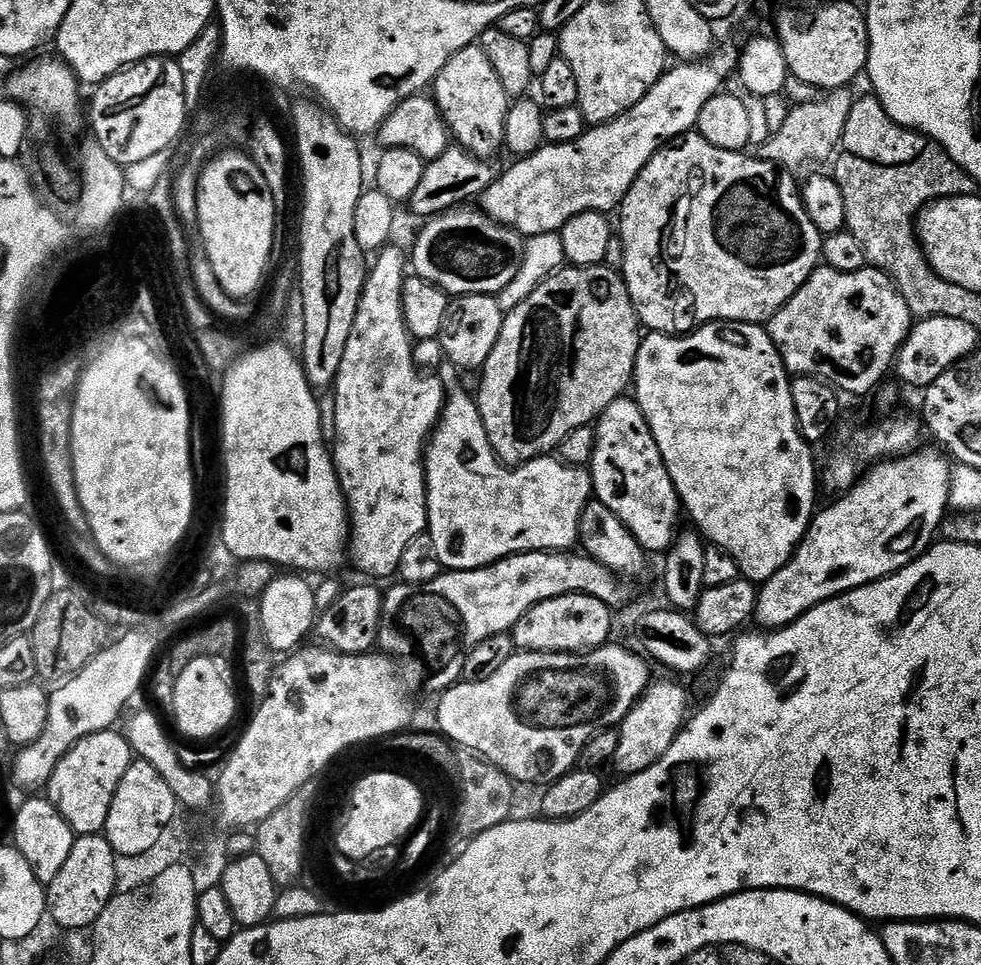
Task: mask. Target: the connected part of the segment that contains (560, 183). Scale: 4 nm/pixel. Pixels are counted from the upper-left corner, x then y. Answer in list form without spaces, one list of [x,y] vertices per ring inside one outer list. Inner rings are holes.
[[[724,48],[713,51],[710,56],[697,63],[677,63],[669,67],[661,80],[652,87],[630,110],[626,111],[616,120],[607,124],[598,124],[589,127],[583,136],[574,142],[565,144],[545,143],[530,155],[517,159],[503,169],[497,179],[489,188],[478,197],[479,207],[488,219],[495,224],[504,224],[519,232],[521,237],[537,236],[547,232],[559,232],[570,218],[583,212],[602,212],[605,214],[619,209],[624,195],[638,178],[640,171],[654,158],[659,148],[669,144],[679,136],[685,135],[700,123],[700,115],[706,102],[721,91],[720,88],[728,80],[728,75],[735,73],[738,68],[737,49]]]

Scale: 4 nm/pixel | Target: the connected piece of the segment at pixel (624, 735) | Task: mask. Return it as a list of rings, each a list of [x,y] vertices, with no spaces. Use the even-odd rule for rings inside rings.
[[[674,682],[651,683],[618,726],[618,747],[610,761],[612,767],[620,773],[618,775],[626,778],[635,776],[660,760],[683,729],[687,710],[688,696],[680,685]]]

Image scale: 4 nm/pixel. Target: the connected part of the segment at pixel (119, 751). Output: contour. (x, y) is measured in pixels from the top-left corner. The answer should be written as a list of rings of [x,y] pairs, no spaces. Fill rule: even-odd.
[[[116,730],[107,732],[95,732],[86,738],[82,738],[72,749],[63,756],[54,770],[54,774],[48,779],[46,785],[46,798],[66,818],[66,822],[75,831],[77,836],[94,836],[103,833],[106,826],[106,818],[110,814],[110,802],[114,802],[114,794],[122,782],[122,774],[132,765],[134,753],[128,744],[127,735],[116,733]]]

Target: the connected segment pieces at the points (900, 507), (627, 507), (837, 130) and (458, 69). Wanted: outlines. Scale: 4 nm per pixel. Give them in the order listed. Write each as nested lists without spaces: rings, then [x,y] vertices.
[[[913,450],[903,456],[885,459],[883,462],[877,462],[867,469],[861,475],[860,479],[843,493],[841,500],[833,502],[829,508],[821,507],[816,515],[812,518],[812,525],[808,528],[808,533],[802,538],[802,542],[796,548],[796,553],[790,558],[790,562],[786,562],[786,566],[782,566],[782,570],[778,570],[778,574],[774,574],[768,580],[763,581],[759,585],[757,594],[756,611],[754,615],[755,622],[760,624],[759,627],[764,630],[779,630],[788,624],[792,624],[802,614],[806,614],[814,606],[818,606],[827,600],[833,600],[836,596],[841,596],[844,592],[852,592],[855,588],[861,588],[867,584],[872,584],[876,580],[884,580],[887,576],[893,576],[898,570],[902,570],[906,565],[912,563],[913,559],[926,551],[927,548],[937,539],[936,531],[940,528],[940,523],[944,520],[944,515],[950,512],[948,499],[952,493],[952,474],[953,465],[950,463],[949,457],[943,451],[938,452],[920,452],[921,450]]]
[[[621,398],[610,402],[610,406],[606,406],[606,410],[595,421],[594,431],[596,441],[590,471],[595,499],[603,502],[627,526],[630,534],[634,534],[636,541],[644,547],[645,553],[666,553],[672,547],[678,535],[678,529],[681,527],[679,524],[680,516],[682,517],[682,505],[680,495],[676,493],[674,482],[666,470],[666,462],[662,462],[658,442],[654,442],[654,434],[639,404],[632,398]]]
[[[851,87],[837,88],[821,95],[824,96],[821,100],[808,100],[805,104],[793,106],[782,130],[767,137],[769,140],[762,152],[763,159],[785,170],[797,170],[803,164],[816,164],[819,160],[831,161],[841,147],[843,131],[846,130],[854,101],[852,91]]]
[[[479,46],[456,49],[434,81],[434,99],[451,139],[475,157],[492,158],[504,143],[504,123],[508,117],[510,97],[502,90],[490,58]]]

